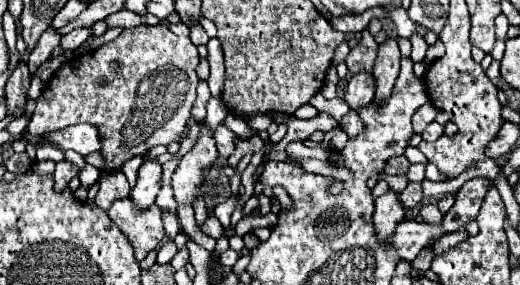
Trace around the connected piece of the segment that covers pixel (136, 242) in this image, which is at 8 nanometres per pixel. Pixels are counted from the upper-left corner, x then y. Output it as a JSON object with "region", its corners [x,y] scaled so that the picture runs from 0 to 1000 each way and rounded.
{"region":[[[227,698],[208,740],[208,761],[246,832],[262,916],[273,916],[315,839],[308,726],[292,719],[281,747],[262,747],[250,698]]]}

